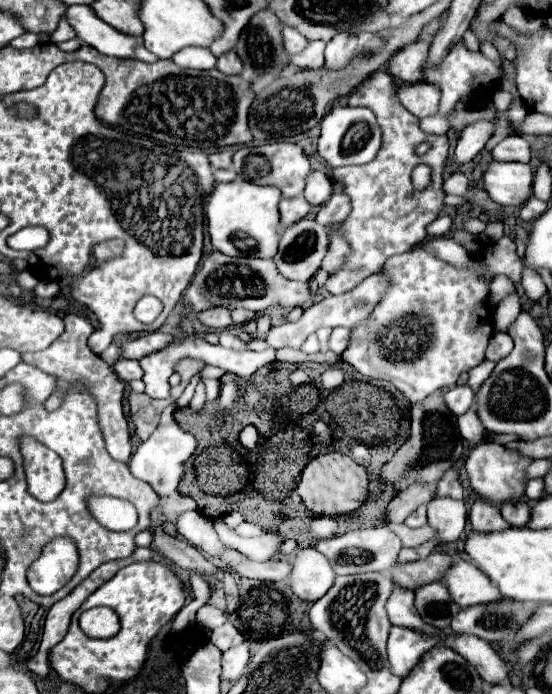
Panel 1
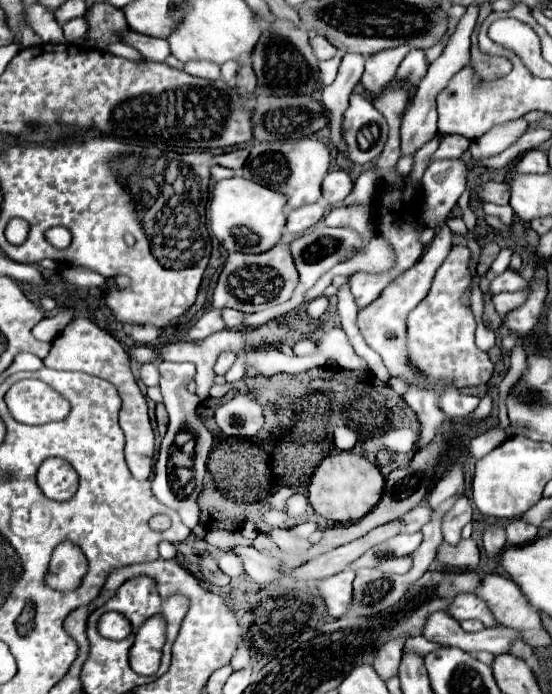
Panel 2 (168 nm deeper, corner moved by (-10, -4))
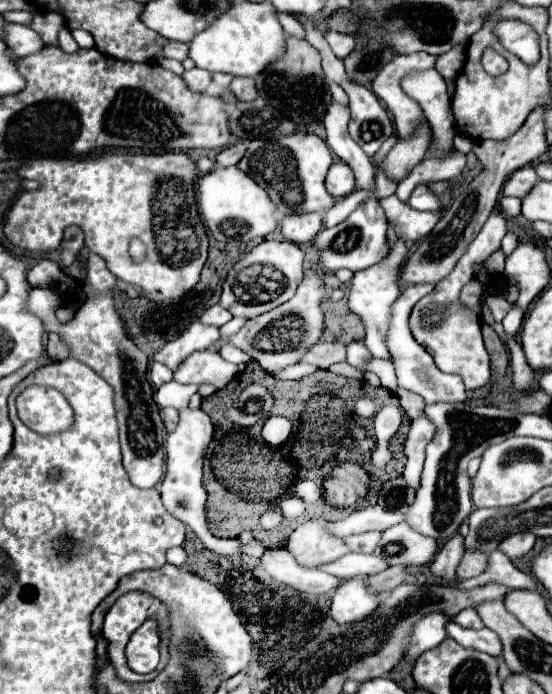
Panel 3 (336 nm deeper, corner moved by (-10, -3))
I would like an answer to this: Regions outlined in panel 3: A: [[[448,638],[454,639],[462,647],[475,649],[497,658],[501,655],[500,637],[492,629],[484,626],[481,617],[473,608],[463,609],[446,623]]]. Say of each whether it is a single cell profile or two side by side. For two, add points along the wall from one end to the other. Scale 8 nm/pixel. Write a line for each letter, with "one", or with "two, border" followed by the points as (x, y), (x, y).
A: two, border (452, 620), (457, 624), (474, 629), (485, 626)

